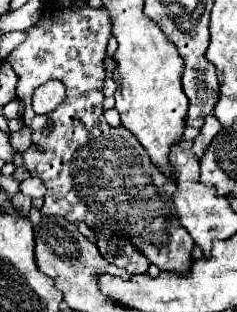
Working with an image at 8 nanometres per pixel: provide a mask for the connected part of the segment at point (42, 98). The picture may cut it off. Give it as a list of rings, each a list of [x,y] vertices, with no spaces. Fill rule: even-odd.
[[[49,80],[41,84],[33,94],[33,110],[37,114],[49,114],[65,100],[65,86],[59,80]]]

